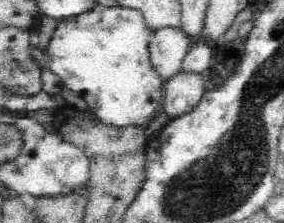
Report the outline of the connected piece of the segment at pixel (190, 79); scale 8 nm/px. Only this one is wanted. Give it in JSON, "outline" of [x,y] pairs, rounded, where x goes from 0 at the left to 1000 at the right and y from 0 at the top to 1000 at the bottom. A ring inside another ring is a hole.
{"outline":[[[630,318],[577,372],[570,502],[609,534],[644,520],[690,475],[729,395],[704,323]]]}

